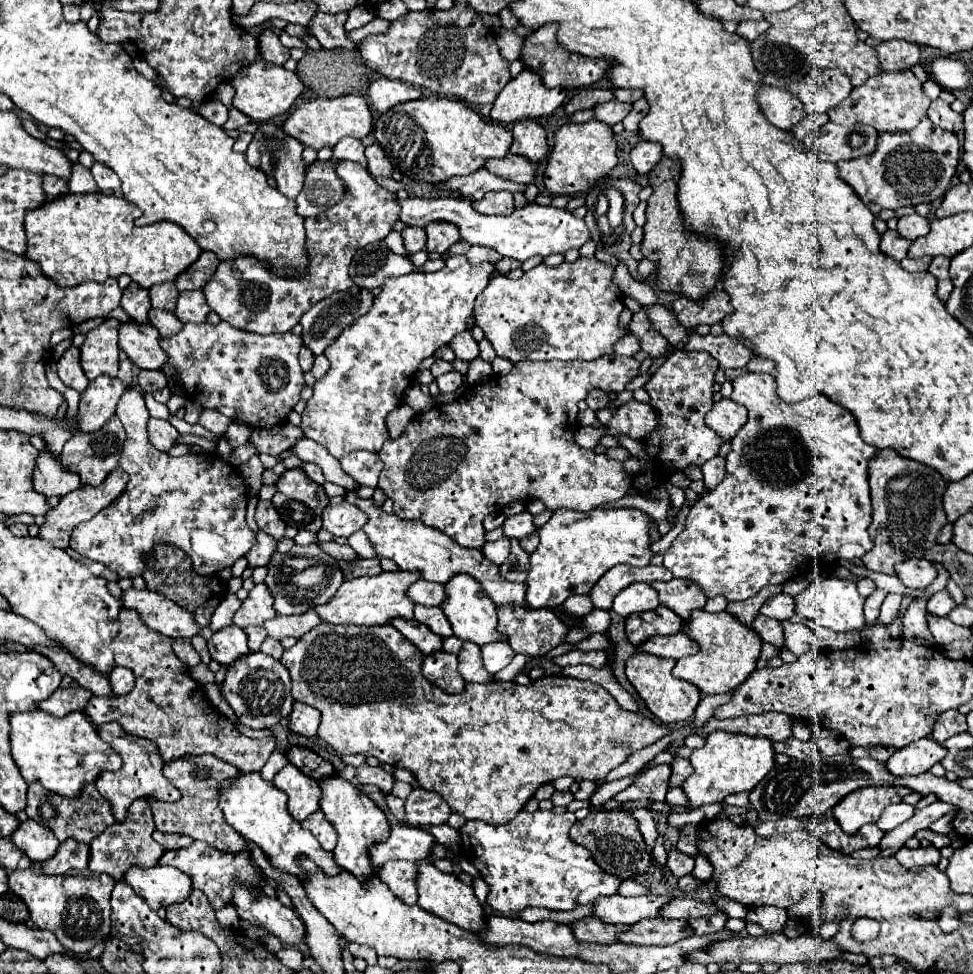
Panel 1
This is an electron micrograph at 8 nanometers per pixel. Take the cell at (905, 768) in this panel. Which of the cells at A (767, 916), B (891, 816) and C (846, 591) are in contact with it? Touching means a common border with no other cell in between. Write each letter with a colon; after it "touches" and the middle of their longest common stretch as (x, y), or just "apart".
A: apart
B: apart
C: apart

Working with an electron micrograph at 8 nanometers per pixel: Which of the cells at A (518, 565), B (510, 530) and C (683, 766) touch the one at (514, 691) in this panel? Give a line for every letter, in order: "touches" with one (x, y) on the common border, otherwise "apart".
A: apart
B: apart
C: apart

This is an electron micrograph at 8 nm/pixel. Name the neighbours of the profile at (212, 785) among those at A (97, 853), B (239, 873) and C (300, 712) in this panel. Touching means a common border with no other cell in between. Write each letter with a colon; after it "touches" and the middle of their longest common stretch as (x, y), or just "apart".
A: touches (151, 812)
B: touches (217, 849)
C: apart

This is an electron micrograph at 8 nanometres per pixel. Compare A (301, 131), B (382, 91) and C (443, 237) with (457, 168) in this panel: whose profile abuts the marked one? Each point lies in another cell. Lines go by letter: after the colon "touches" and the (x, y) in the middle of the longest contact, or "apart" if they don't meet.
A: touches (372, 121)
B: touches (398, 104)
C: apart

